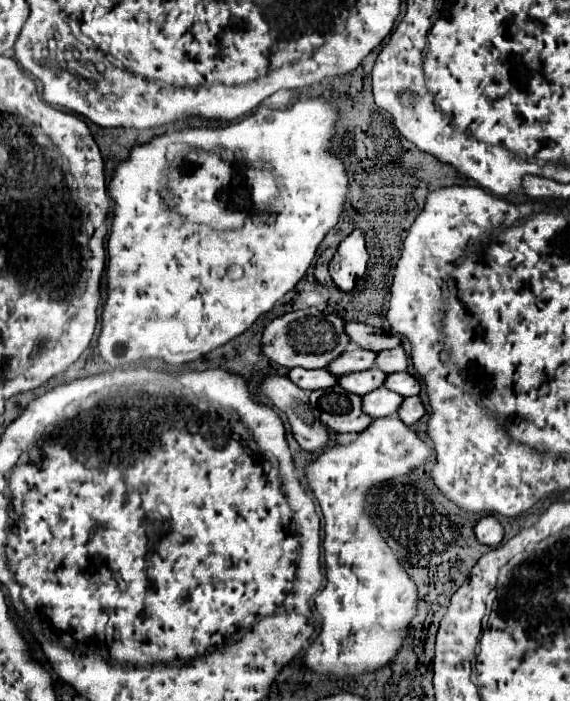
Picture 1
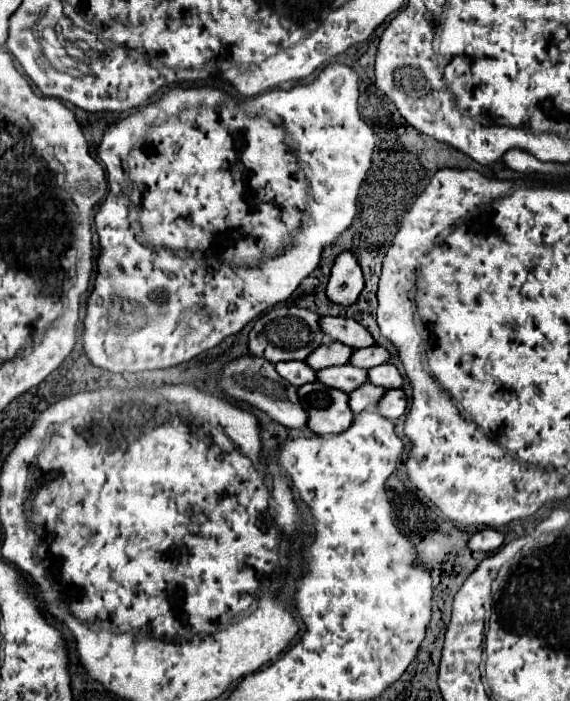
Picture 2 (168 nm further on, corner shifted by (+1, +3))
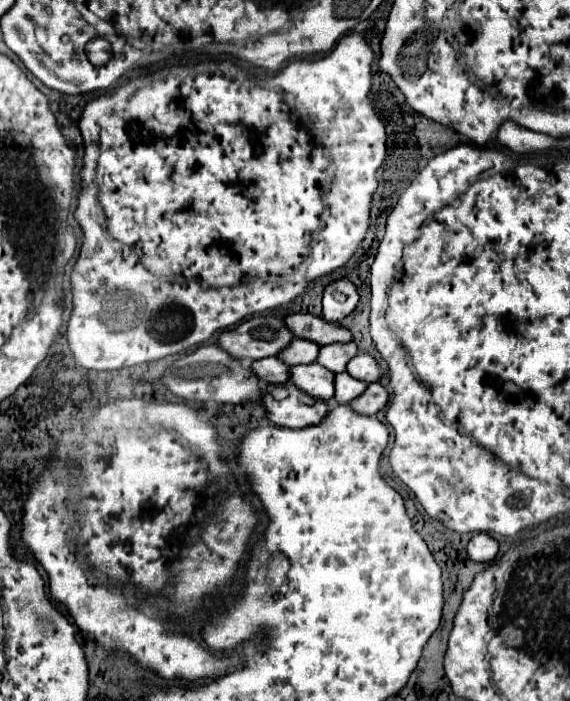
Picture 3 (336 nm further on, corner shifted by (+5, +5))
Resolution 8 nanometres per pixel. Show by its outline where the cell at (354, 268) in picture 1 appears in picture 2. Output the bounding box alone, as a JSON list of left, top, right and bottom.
[326,251,364,305]

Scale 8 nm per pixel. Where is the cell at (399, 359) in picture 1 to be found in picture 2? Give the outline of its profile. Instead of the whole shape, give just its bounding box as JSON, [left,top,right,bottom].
[352,347,390,369]

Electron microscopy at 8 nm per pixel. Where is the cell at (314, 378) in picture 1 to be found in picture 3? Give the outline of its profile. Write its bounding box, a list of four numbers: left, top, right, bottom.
[252,357,290,385]

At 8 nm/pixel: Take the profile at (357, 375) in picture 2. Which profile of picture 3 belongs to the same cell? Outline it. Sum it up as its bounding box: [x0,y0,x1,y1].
[292,363,336,401]

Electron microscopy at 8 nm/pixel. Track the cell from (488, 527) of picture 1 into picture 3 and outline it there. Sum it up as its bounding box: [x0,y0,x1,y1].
[466,533,498,563]

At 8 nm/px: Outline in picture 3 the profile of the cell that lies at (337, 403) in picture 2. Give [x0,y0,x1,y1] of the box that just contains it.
[264,381,330,429]

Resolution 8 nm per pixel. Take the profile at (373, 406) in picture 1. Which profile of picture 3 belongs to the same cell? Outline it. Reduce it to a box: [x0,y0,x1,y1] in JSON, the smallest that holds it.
[334,373,368,405]

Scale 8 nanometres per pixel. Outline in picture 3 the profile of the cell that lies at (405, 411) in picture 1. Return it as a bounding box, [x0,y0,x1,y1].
[352,383,388,415]

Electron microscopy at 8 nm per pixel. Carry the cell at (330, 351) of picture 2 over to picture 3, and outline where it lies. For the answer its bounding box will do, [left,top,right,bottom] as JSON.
[280,339,320,367]

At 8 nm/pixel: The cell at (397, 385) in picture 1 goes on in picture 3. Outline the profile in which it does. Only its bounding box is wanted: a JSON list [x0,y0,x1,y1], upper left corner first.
[346,353,382,383]

